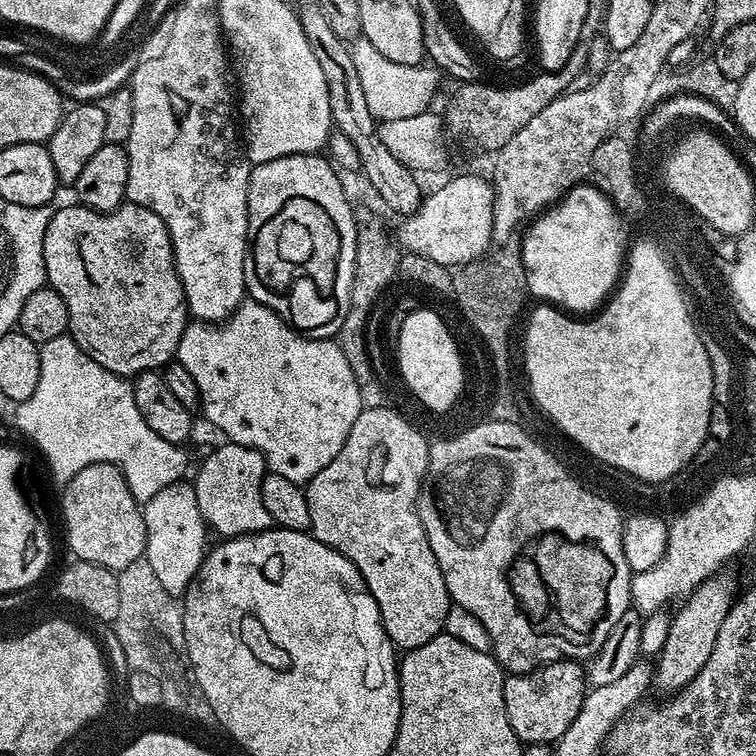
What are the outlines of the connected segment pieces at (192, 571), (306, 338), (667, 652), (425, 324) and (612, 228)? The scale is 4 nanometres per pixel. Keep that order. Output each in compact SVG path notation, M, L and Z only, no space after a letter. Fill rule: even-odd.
M177 482L158 490L154 498L143 501L142 511L146 522L146 558L162 590L171 596L183 597L188 591L190 582L198 574L200 563L204 561L204 530L206 523L199 510L198 498L191 483Z
M251 298L245 299L223 323L189 322L184 327L184 333L176 347L175 359L188 371L190 378L194 378L199 411L204 411L205 418L224 435L224 438L260 452L267 464L267 471L282 474L282 478L290 478L290 482L295 484L303 485L312 480L314 474L322 470L322 466L326 466L337 456L338 450L342 450L342 442L346 442L346 434L350 434L350 426L354 426L354 418L358 418L358 414L364 408L362 398L359 396L359 384L354 380L353 371L350 370L350 365L335 339L317 340L311 335L301 334L281 316L274 314L274 310L262 306Z
M709 578L689 594L683 601L684 604L676 612L676 617L671 617L666 646L662 646L660 655L654 664L654 684L660 687L664 694L675 694L685 688L702 670L706 658L710 658L710 650L714 650L714 638L718 638L718 630L726 618L730 607L728 588L720 578Z
M428 308L417 312L409 311L400 326L400 337L397 339L395 363L398 365L398 376L409 393L413 392L425 409L434 406L453 404L453 390L458 384L458 362L456 351L450 350L448 333L452 330L442 317Z
M588 186L568 189L559 202L531 221L532 229L522 236L529 292L537 301L560 302L572 314L599 309L617 287L626 260L626 244L624 248L616 208L599 187L584 187Z

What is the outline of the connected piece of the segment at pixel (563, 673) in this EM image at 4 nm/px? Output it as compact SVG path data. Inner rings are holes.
M568 658L557 661L557 664L548 664L540 669L537 667L523 674L505 675L502 698L506 702L506 718L510 718L510 730L514 730L523 745L555 745L562 734L566 734L570 722L578 718L586 691L585 669Z

